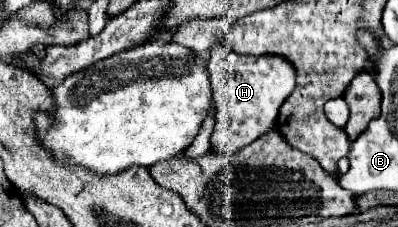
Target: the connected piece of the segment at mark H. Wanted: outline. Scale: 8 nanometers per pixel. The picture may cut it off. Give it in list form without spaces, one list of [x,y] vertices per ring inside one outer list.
[[[216,44],[210,52],[208,72],[216,96],[216,126],[210,136],[210,152],[234,156],[276,126],[278,110],[294,90],[296,72],[280,56],[238,56]]]

